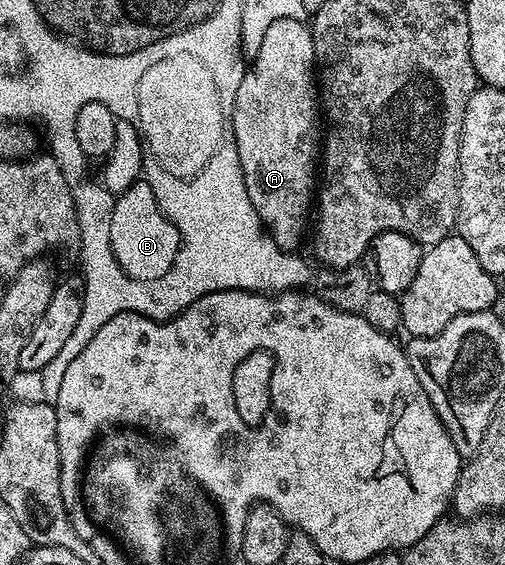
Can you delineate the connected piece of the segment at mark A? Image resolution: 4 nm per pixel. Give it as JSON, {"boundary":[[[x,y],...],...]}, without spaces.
{"boundary":[[[281,18],[267,27],[263,35],[262,48],[256,57],[247,65],[242,86],[238,86],[238,98],[234,98],[234,142],[238,142],[238,162],[242,162],[242,174],[246,182],[246,194],[250,194],[250,202],[254,202],[254,210],[258,210],[258,218],[264,223],[268,233],[285,250],[299,249],[300,239],[304,236],[304,227],[309,227],[310,213],[314,208],[314,193],[318,188],[318,161],[322,156],[322,112],[318,107],[318,76],[314,71],[316,55],[312,41],[312,29],[303,19]]]}

